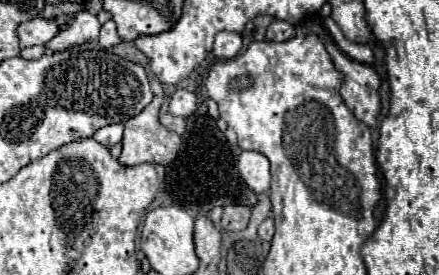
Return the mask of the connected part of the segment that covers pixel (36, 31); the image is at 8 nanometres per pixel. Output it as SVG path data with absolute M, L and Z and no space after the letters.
M30 19L30 21L20 23L18 29L16 29L20 49L32 47L32 45L44 45L58 31L60 31L60 27L54 21L46 21L46 19Z

